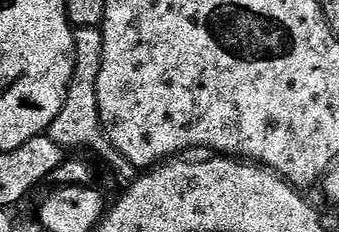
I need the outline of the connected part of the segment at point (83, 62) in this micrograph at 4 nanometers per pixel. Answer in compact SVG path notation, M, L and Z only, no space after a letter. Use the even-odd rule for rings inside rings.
M81 27L74 30L76 37L73 73L71 85L68 89L67 101L47 132L49 138L66 149L81 147L95 153L109 166L122 166L122 154L114 149L114 145L106 136L98 112L97 87L99 69L102 68L103 39L100 28Z

